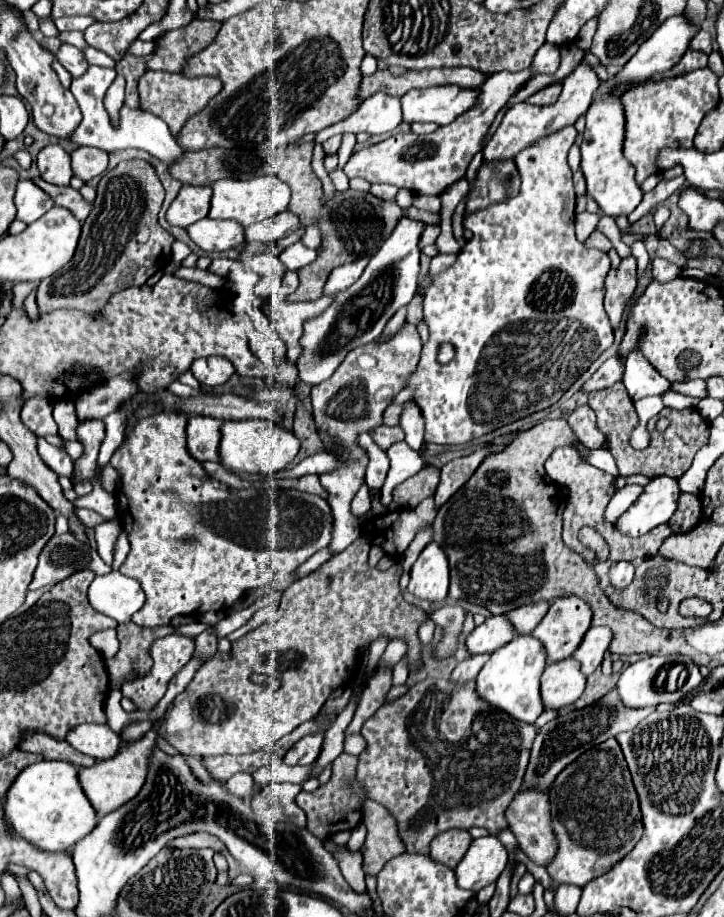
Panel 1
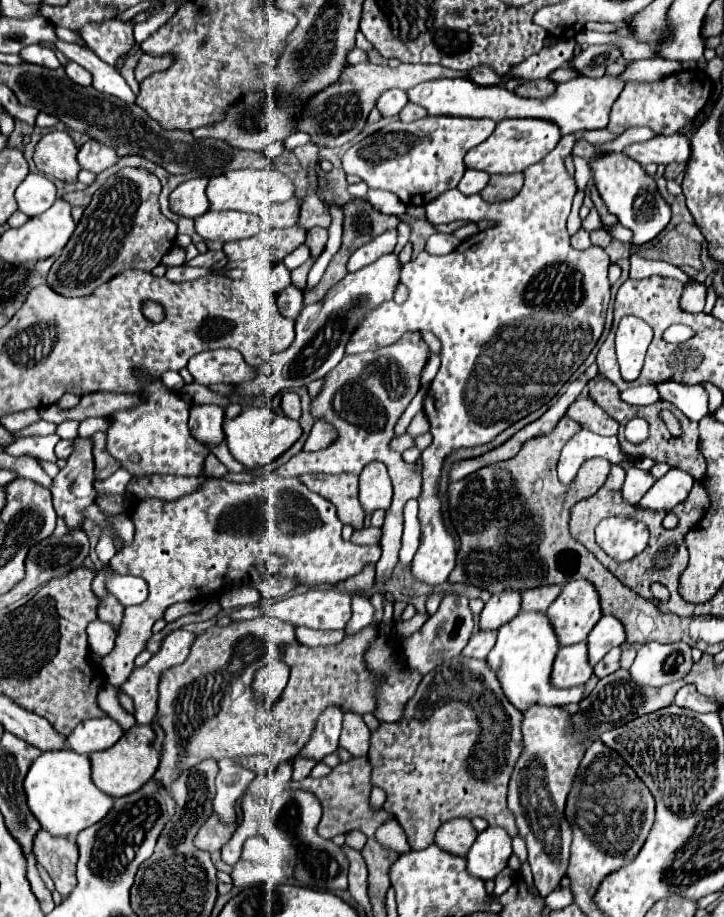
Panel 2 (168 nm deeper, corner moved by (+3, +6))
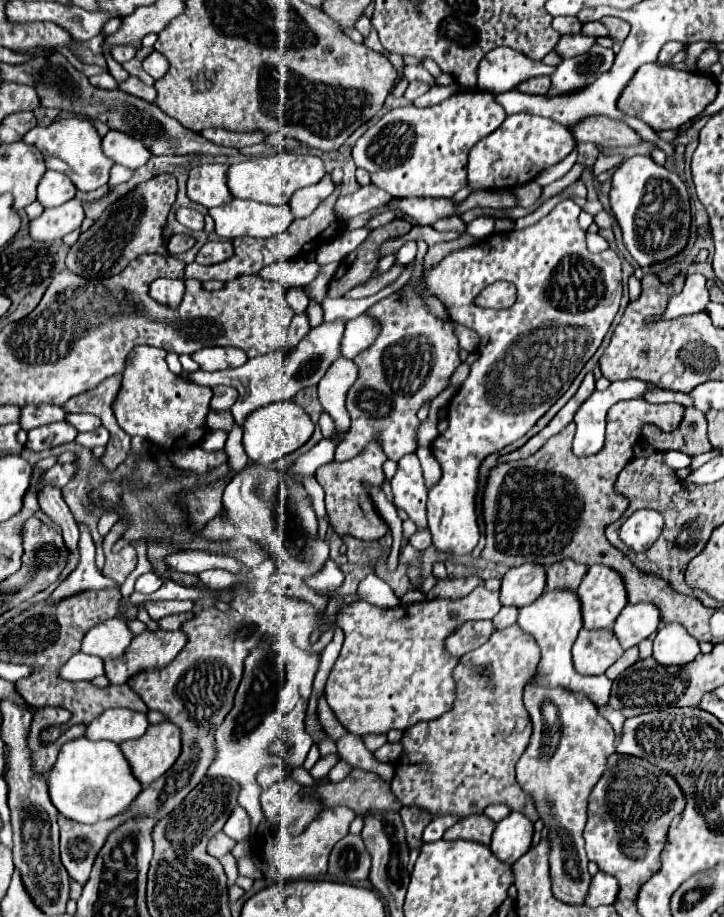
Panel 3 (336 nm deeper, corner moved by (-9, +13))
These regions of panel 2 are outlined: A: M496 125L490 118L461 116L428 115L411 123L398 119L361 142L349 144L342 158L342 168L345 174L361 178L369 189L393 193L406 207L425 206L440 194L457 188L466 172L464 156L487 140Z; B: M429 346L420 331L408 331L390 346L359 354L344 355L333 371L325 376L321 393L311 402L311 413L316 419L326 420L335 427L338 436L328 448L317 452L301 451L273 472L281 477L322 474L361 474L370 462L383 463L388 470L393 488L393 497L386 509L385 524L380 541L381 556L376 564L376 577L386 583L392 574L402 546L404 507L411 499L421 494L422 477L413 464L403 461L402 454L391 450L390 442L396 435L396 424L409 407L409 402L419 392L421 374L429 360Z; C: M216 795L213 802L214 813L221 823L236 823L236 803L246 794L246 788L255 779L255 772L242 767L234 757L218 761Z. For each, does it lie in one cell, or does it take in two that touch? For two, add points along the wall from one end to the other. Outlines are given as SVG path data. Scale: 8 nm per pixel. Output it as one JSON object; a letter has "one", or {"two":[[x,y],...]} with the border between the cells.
{"A":"one","B":"one","C":"one"}

